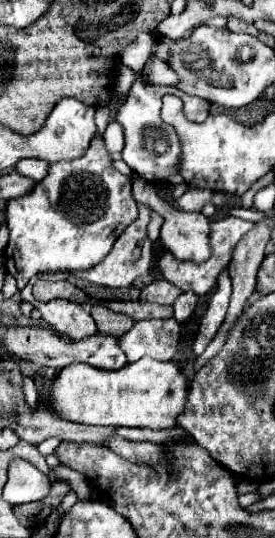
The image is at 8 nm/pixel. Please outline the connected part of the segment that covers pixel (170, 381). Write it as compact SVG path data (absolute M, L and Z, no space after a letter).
M143 357L119 371L101 371L87 363L73 363L59 371L53 383L51 411L67 421L107 427L171 429L185 409L189 379L175 361Z

